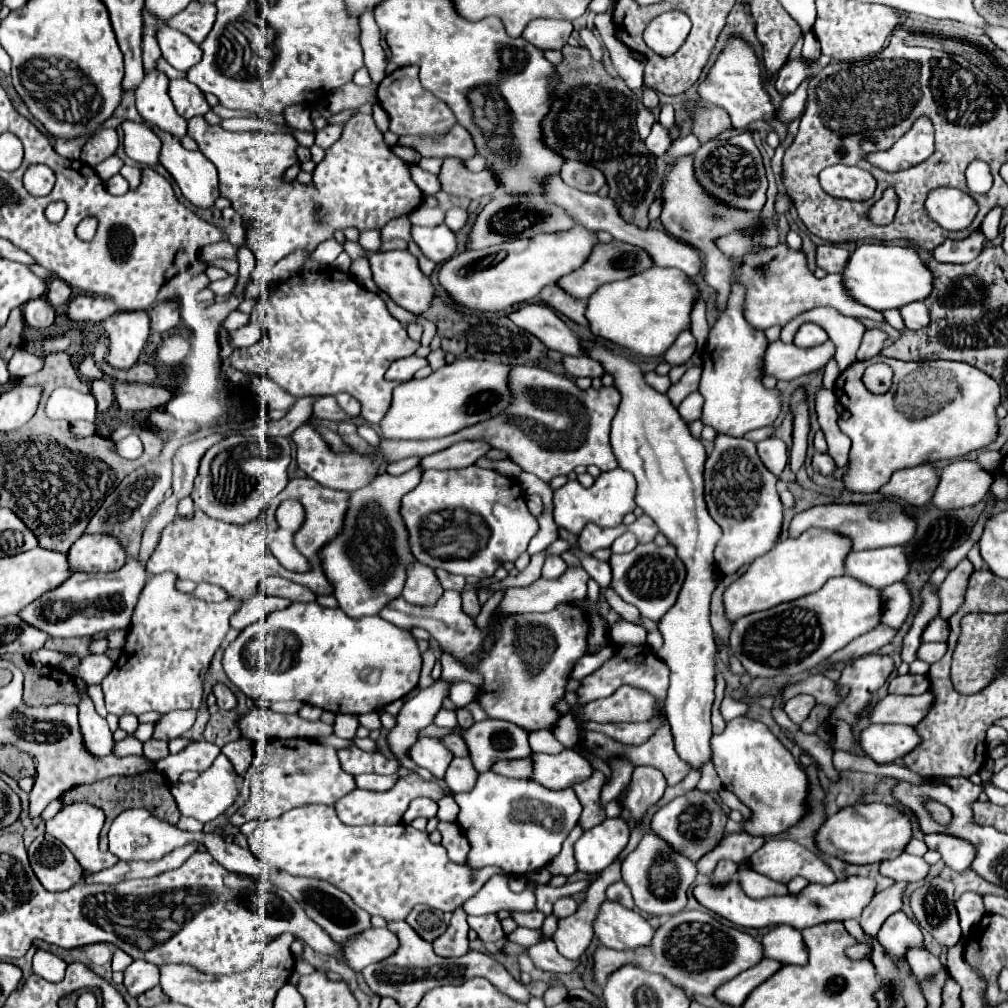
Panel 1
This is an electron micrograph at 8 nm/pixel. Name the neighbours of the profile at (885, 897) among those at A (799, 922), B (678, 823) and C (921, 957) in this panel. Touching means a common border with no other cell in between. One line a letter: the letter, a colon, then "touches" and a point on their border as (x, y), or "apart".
A: touches (864, 906)
B: apart
C: apart

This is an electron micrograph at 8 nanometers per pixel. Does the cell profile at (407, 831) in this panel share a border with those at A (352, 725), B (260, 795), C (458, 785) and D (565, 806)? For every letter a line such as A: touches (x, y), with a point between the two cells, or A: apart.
A: apart
B: touches (295, 807)
C: apart
D: touches (486, 866)

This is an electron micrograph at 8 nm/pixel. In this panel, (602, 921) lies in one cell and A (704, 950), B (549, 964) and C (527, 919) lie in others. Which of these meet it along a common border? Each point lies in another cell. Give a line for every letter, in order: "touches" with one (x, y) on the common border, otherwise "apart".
A: touches (630, 948)
B: apart
C: apart

